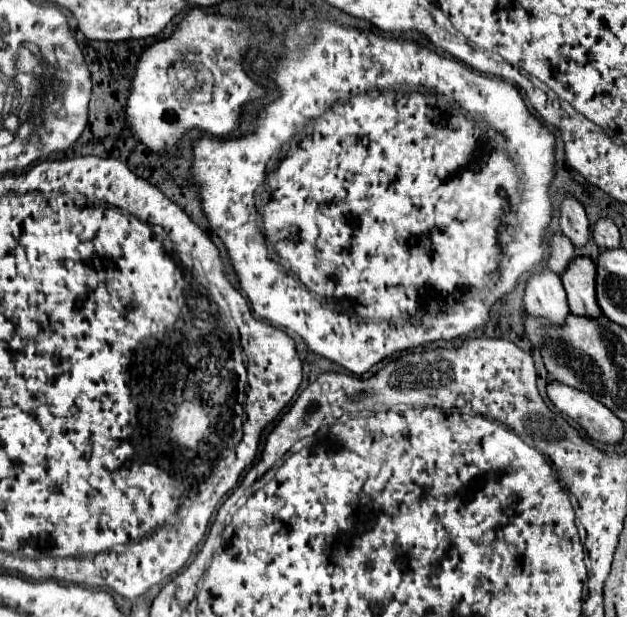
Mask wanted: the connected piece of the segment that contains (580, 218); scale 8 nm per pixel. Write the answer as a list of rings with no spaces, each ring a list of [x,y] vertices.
[[[566,194],[560,206],[560,228],[562,228],[562,234],[566,234],[566,238],[570,238],[570,242],[576,248],[586,246],[590,238],[590,222],[580,202],[570,198],[570,194]]]

